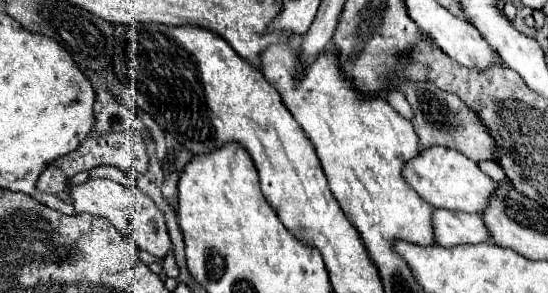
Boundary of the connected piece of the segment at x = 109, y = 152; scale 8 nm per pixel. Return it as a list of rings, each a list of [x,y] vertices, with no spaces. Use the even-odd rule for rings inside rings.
[[[129,128],[129,130],[121,130],[121,132],[109,132],[109,134],[103,134],[103,136],[87,138],[75,152],[53,160],[49,166],[55,166],[55,168],[63,170],[63,174],[67,178],[73,178],[77,172],[87,172],[87,170],[91,170],[95,166],[101,166],[101,164],[117,166],[119,170],[123,170],[133,180],[143,176],[147,172],[147,166],[149,166],[149,156],[147,156],[147,146],[145,146],[141,130]]]

